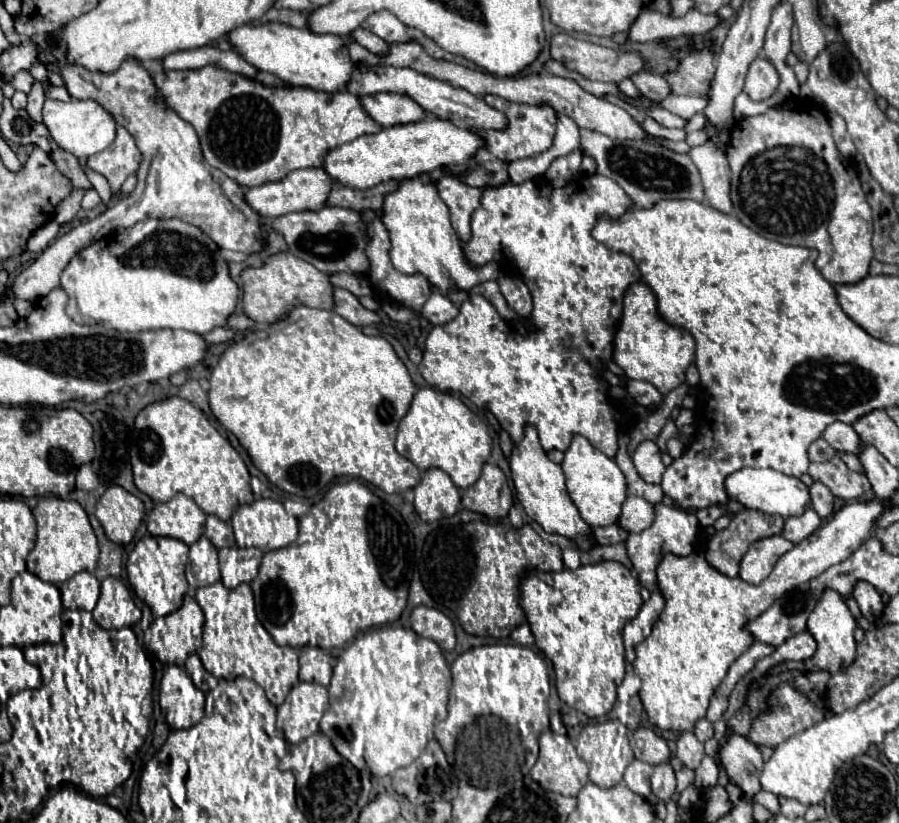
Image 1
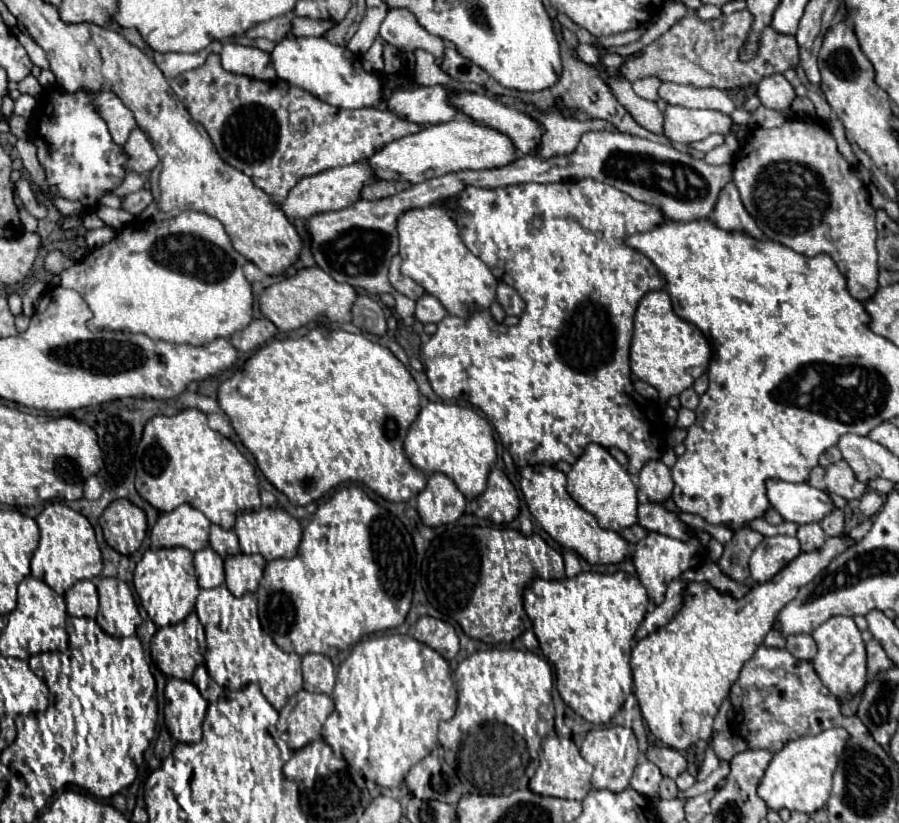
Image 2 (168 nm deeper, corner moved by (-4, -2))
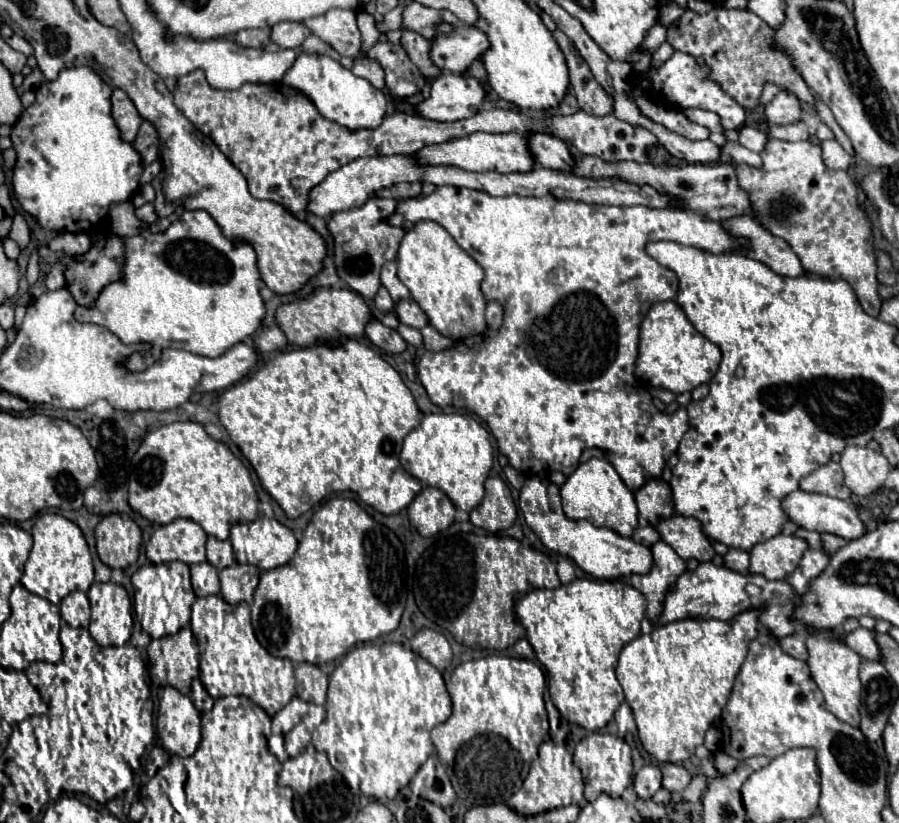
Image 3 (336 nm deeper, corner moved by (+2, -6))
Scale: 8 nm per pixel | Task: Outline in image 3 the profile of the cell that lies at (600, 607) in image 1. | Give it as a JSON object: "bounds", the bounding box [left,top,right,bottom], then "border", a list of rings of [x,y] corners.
{"bounds":[516,578,646,730],"border":[[[578,578],[556,590],[530,590],[516,604],[516,618],[526,628],[526,638],[532,644],[536,658],[548,672],[548,690],[554,706],[570,722],[584,730],[600,730],[624,702],[622,686],[616,678],[618,656],[622,648],[640,632],[640,622],[646,614],[644,596],[624,580],[588,580]]]}

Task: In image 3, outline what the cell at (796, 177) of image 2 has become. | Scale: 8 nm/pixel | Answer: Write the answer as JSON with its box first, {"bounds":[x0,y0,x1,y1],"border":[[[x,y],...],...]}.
{"bounds":[736,138,882,316],"border":[[[770,138],[760,156],[760,168],[736,164],[738,186],[750,198],[754,218],[758,218],[770,234],[790,244],[806,272],[832,280],[844,278],[854,288],[864,312],[878,316],[882,300],[876,290],[872,224],[858,204],[858,188],[850,174],[828,168],[822,160],[822,148],[810,140],[786,142]]]}

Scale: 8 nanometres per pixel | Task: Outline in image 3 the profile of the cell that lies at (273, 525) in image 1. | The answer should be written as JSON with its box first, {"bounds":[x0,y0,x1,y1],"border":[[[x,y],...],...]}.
{"bounds":[230,516,298,570],"border":[[[260,516],[254,522],[234,524],[230,528],[230,542],[234,546],[236,562],[252,562],[254,566],[260,566],[260,570],[270,570],[288,564],[298,548],[294,532],[284,524],[280,524],[276,518],[266,518],[266,516]]]}

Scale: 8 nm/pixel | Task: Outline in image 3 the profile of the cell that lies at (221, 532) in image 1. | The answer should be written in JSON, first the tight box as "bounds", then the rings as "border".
{"bounds":[206,536,236,570],"border":[[[208,536],[206,560],[212,562],[212,566],[216,566],[218,570],[222,570],[224,566],[232,566],[236,560],[230,540],[218,540],[216,536]]]}

